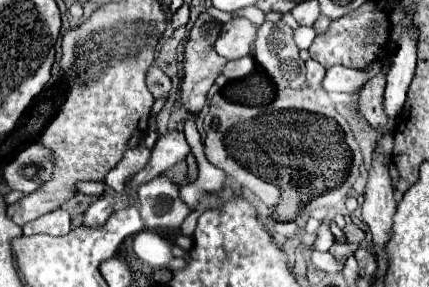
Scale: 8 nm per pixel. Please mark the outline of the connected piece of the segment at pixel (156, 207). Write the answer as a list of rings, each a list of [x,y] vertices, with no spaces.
[[[158,176],[138,188],[138,202],[144,226],[154,228],[178,228],[182,220],[192,212],[180,198],[178,186],[166,178]]]

